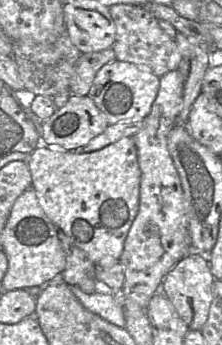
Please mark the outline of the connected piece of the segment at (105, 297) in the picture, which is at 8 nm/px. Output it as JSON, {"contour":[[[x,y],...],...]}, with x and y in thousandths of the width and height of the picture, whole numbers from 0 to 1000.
{"contour":[[[324,832],[324,846],[396,901],[450,916],[482,933],[532,948],[563,945],[550,867],[500,843],[428,843],[387,852],[351,832]]]}

